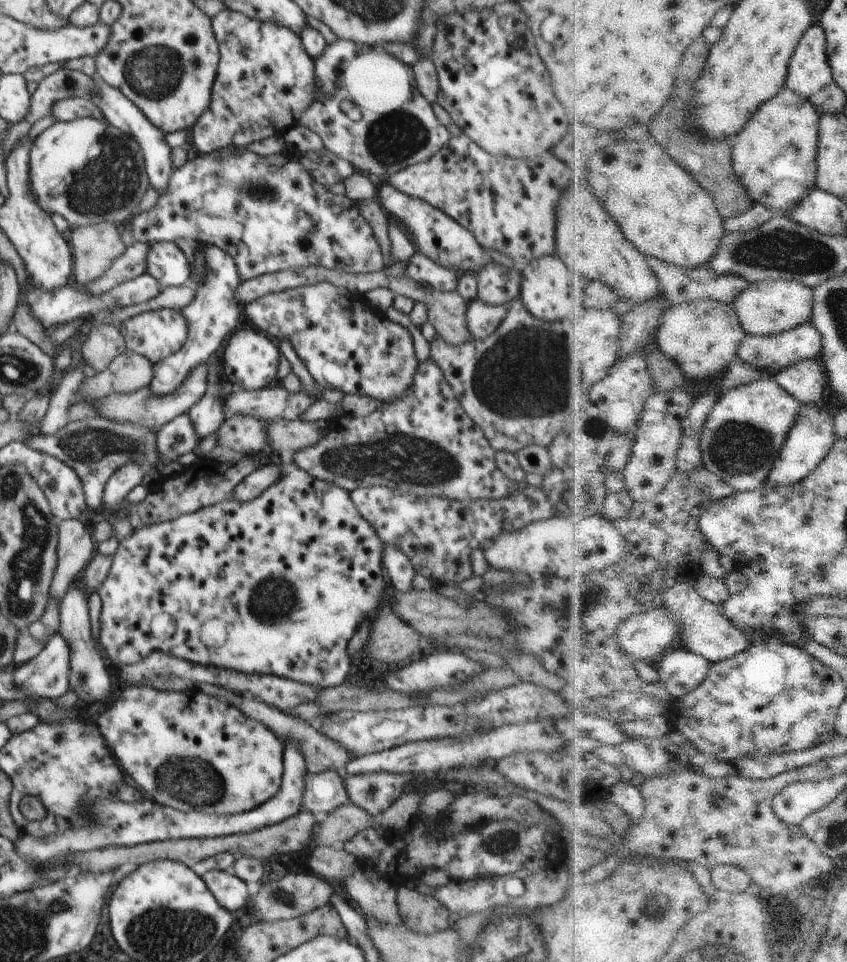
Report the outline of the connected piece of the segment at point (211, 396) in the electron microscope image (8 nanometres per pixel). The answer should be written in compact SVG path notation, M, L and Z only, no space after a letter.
M213 361L209 363L207 391L187 413L195 428L199 442L216 433L220 425L225 421L223 404L220 398L218 372L215 371Z

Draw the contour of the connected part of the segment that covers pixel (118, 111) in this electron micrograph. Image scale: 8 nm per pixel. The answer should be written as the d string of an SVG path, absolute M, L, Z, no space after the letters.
M94 74L92 80L95 82L95 91L91 96L91 101L102 111L106 121L138 141L145 158L145 169L148 173L149 184L158 190L159 194L164 192L168 188L170 175L175 169L171 159L171 148L165 141L165 134L159 128L156 128L150 122L150 119L129 98L122 94L119 88L114 88L111 84L102 80L98 74Z

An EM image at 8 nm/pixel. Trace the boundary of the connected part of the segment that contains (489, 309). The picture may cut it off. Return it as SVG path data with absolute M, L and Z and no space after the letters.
M478 300L468 303L466 324L474 341L483 341L490 336L507 315L508 305L492 306Z

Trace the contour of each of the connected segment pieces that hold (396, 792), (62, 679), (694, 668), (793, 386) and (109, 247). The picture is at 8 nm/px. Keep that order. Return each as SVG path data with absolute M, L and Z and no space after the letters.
M369 772L344 775L344 784L350 802L377 819L404 792L412 775L391 772Z
M59 632L32 659L13 666L15 689L26 697L56 701L69 688L70 647Z
M678 649L655 662L662 682L677 700L692 694L706 682L715 663L688 649Z
M822 358L805 360L782 371L776 380L803 403L816 403L830 385L828 368Z
M111 222L77 226L69 230L67 239L73 258L73 280L82 286L101 277L127 249L122 241L121 228Z

